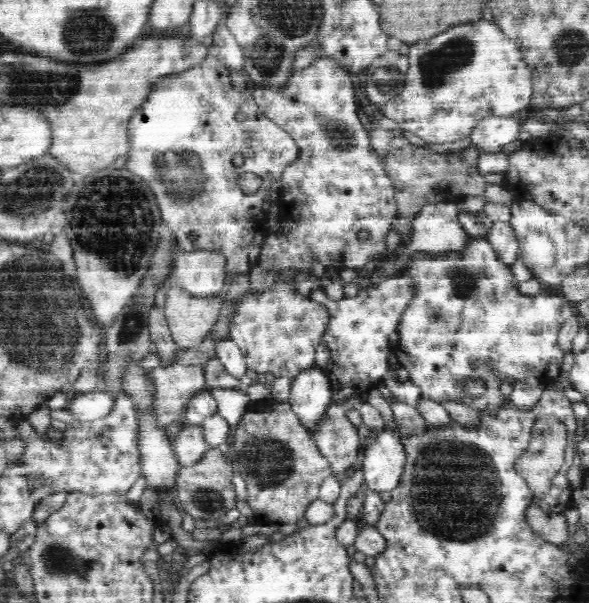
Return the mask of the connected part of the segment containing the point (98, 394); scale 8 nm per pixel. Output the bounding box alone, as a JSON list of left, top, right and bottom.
[67,387,115,422]

